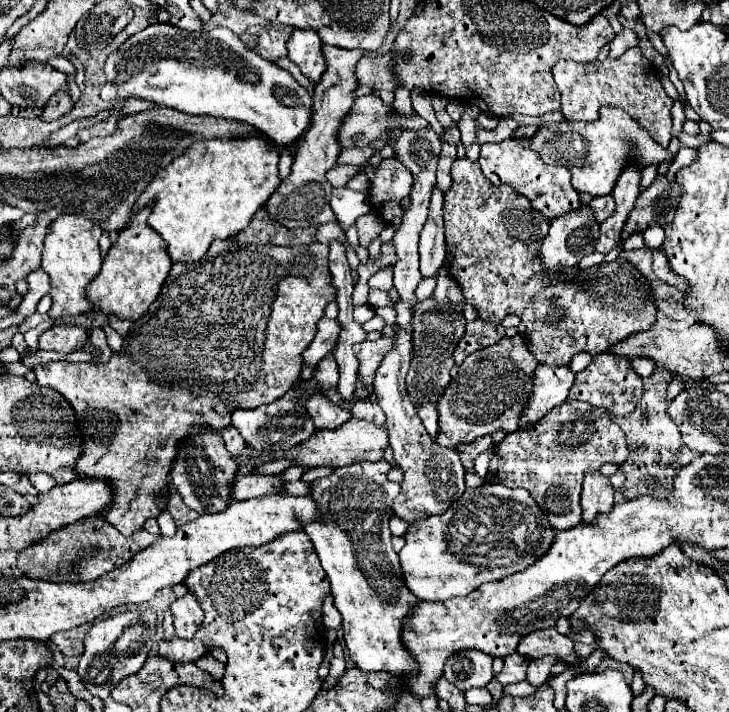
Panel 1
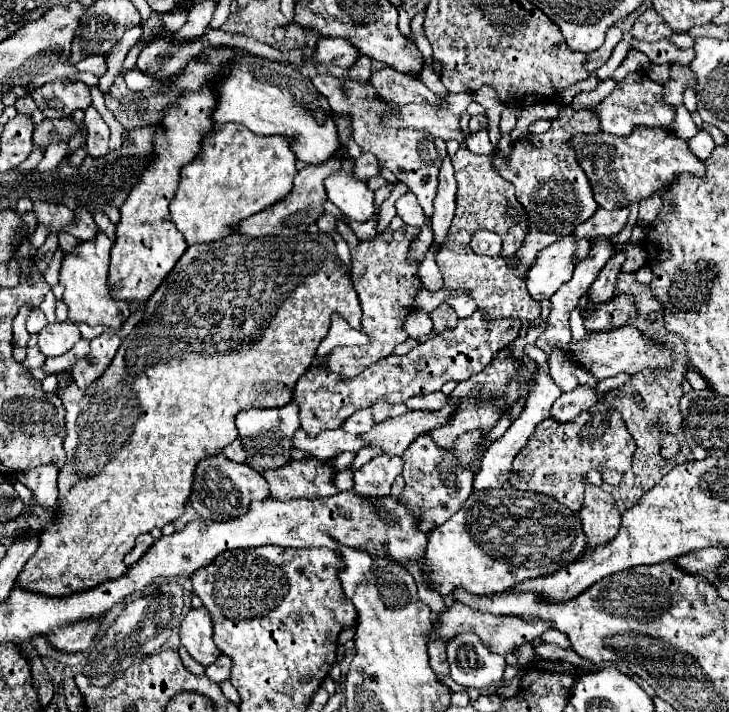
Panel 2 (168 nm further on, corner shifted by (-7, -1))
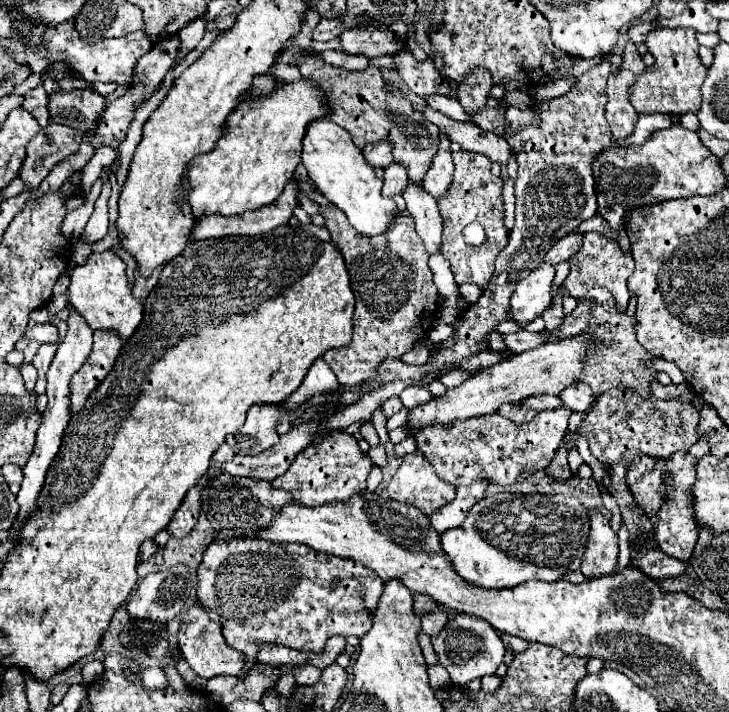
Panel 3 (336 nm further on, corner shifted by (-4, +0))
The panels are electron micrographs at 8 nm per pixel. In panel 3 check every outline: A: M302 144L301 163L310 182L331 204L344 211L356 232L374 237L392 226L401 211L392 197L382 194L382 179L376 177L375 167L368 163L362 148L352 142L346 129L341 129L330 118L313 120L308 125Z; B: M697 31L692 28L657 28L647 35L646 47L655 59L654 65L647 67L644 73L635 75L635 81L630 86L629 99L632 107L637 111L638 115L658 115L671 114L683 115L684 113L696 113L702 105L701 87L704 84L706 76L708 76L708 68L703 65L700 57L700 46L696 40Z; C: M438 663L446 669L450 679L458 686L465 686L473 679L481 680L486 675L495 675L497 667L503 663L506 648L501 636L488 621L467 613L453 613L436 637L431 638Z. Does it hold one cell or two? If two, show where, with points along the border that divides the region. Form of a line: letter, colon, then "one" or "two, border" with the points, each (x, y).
A: one
B: one
C: one

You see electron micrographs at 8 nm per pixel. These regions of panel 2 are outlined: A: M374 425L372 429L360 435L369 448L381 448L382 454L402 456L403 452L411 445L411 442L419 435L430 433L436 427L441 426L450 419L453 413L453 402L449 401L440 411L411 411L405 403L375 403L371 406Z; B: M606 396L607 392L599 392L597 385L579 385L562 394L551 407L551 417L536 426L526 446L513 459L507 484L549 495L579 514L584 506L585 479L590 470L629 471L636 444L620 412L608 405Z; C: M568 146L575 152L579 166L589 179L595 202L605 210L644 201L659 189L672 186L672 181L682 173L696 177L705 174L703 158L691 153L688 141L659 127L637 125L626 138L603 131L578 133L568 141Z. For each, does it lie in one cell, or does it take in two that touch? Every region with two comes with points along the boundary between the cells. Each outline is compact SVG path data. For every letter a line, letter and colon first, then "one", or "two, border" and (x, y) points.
A: two, border (408, 410), (401, 415), (374, 423)
B: two, border (605, 399), (599, 399), (570, 420), (560, 421), (551, 417)
C: one

